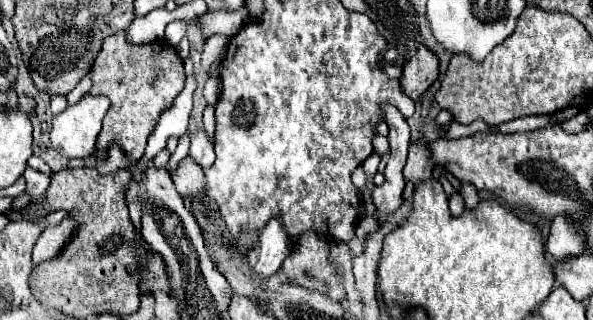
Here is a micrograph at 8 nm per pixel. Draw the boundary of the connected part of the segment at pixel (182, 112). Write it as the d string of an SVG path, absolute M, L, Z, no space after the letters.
M191 74L191 76L187 76L185 88L175 98L173 106L161 114L159 124L155 126L153 134L149 136L147 150L145 150L145 154L141 158L141 164L137 168L137 180L143 176L147 160L155 158L159 154L159 150L163 150L169 136L173 136L173 134L181 136L181 134L187 132L187 122L189 122L189 114L191 114L191 108L193 108L193 92L195 92L195 88L197 88L197 80L195 80L195 74Z

